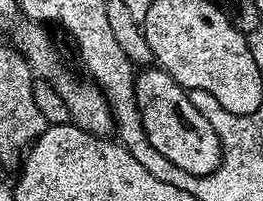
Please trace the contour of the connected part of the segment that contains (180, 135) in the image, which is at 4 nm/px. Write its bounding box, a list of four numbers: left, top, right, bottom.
[134,68,222,176]

